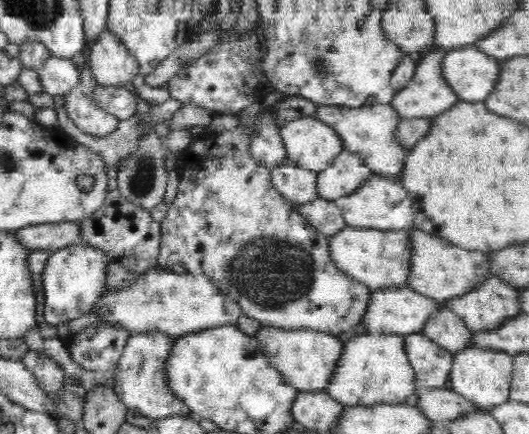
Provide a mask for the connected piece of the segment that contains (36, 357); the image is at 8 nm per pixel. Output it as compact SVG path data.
M27 350L19 359L28 372L34 374L41 383L41 389L53 393L64 388L64 373L49 355L37 350Z

